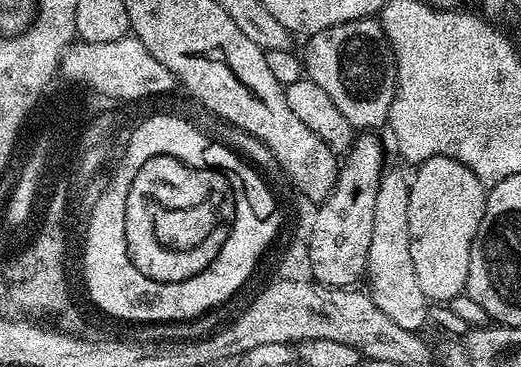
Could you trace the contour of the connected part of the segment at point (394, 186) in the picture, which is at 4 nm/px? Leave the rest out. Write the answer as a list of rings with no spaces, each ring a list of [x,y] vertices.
[[[385,168],[378,183],[378,204],[374,207],[374,231],[370,231],[370,255],[366,270],[367,292],[398,327],[423,330],[430,317],[430,302],[417,282],[410,257],[410,230],[407,227],[409,178],[400,169]]]

